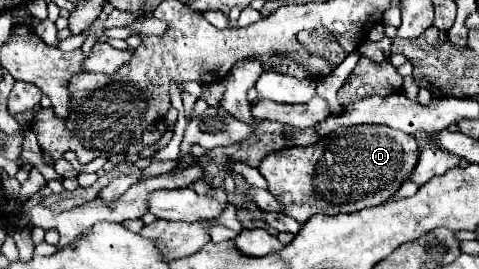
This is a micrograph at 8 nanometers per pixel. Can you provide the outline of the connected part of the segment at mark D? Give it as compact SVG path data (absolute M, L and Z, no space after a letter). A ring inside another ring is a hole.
M356 125L356 127L340 127L334 133L320 139L316 145L308 147L290 147L276 151L262 159L258 171L268 181L268 191L284 205L286 215L294 217L298 223L304 223L308 217L316 213L354 213L366 207L376 207L388 201L404 179L410 175L418 161L418 145L416 139L404 131L390 129L386 125Z

